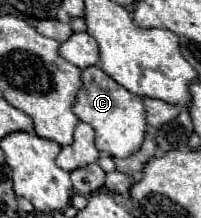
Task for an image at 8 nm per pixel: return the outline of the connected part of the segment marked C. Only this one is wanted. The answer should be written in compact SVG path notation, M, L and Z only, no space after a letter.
M89 66L81 72L81 88L77 92L77 98L73 102L73 112L77 114L77 118L81 122L87 122L93 130L95 130L95 146L101 150L101 152L107 152L109 156L113 158L127 158L131 156L133 152L139 150L141 142L143 142L143 136L145 136L145 108L143 108L143 102L139 96L133 96L129 90L125 90L121 84L117 84L111 76L107 76L99 66Z

